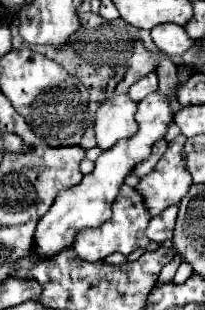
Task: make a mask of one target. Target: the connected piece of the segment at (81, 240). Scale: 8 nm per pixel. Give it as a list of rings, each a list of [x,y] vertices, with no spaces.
[[[122,185],[120,189],[120,195],[116,197],[116,201],[112,203],[112,219],[102,223],[100,227],[96,229],[82,229],[78,235],[76,235],[76,241],[74,241],[74,251],[84,259],[84,261],[102,261],[106,255],[112,255],[112,253],[122,253],[122,255],[130,255],[134,249],[138,247],[148,247],[150,239],[146,237],[146,227],[150,223],[150,213],[144,205],[144,197],[128,187],[128,185]]]

